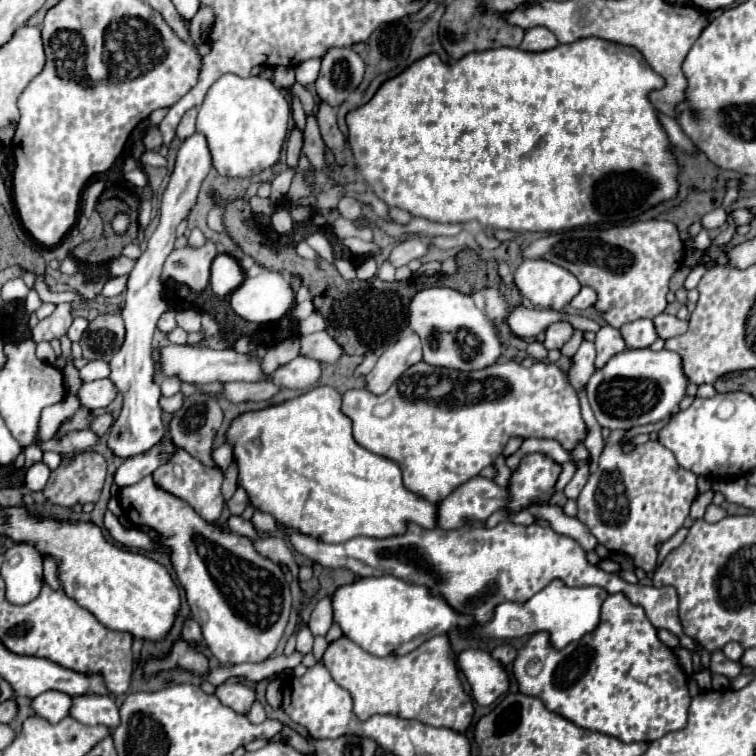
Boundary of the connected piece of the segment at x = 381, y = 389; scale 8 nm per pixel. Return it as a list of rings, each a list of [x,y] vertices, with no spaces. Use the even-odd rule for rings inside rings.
[[[410,332],[404,338],[400,338],[396,344],[392,344],[380,358],[374,370],[368,376],[368,390],[374,394],[384,394],[402,372],[406,372],[410,366],[418,364],[422,360],[422,344],[420,338]]]

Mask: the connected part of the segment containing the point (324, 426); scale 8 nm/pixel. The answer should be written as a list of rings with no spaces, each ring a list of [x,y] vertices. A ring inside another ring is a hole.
[[[318,386],[294,400],[238,416],[228,430],[228,438],[234,442],[234,458],[240,466],[238,484],[246,488],[248,496],[254,496],[252,506],[322,542],[340,544],[356,536],[390,538],[404,534],[410,522],[436,528],[438,506],[402,484],[396,462],[362,448],[354,440],[352,420],[342,412],[342,394],[330,386]]]

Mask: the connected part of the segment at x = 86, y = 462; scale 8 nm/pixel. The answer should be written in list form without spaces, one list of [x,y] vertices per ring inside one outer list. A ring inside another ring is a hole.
[[[82,452],[74,458],[62,458],[62,464],[50,474],[44,498],[58,506],[96,502],[106,478],[106,462],[96,452]]]

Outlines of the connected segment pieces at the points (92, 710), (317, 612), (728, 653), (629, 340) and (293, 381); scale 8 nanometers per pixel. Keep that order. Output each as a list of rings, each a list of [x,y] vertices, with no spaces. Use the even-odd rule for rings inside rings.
[[[108,694],[72,696],[70,716],[82,724],[106,724],[114,728],[114,724],[118,724],[118,706]]]
[[[332,594],[324,596],[316,608],[312,610],[312,616],[310,616],[310,622],[308,622],[308,628],[312,632],[312,636],[326,636],[326,632],[330,630],[332,622],[334,622],[334,612],[332,612]]]
[[[728,642],[728,644],[722,648],[722,652],[724,652],[726,658],[730,658],[730,660],[734,660],[734,662],[740,662],[740,658],[742,658],[742,654],[744,654],[744,648],[742,648],[738,642]]]
[[[636,320],[630,324],[624,324],[620,328],[620,334],[626,342],[626,348],[648,348],[654,344],[658,334],[654,332],[652,320]]]
[[[296,356],[292,362],[280,366],[272,374],[274,382],[282,388],[294,388],[304,390],[318,382],[320,378],[320,362],[308,356]]]

